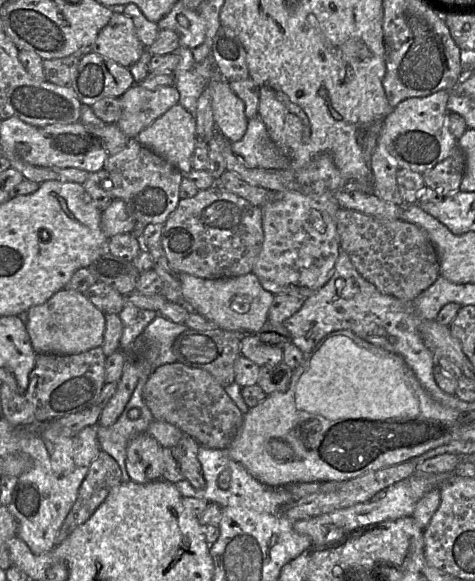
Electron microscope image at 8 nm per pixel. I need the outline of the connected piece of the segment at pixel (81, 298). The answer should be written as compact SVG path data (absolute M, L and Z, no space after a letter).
M62 289L44 304L31 307L25 316L26 329L37 354L72 355L103 345L106 329L105 313L84 293Z

